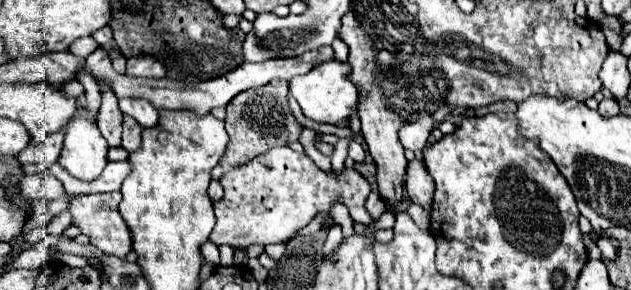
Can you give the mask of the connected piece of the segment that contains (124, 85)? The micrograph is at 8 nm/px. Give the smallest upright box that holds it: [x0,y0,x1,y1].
[87,47,333,115]

